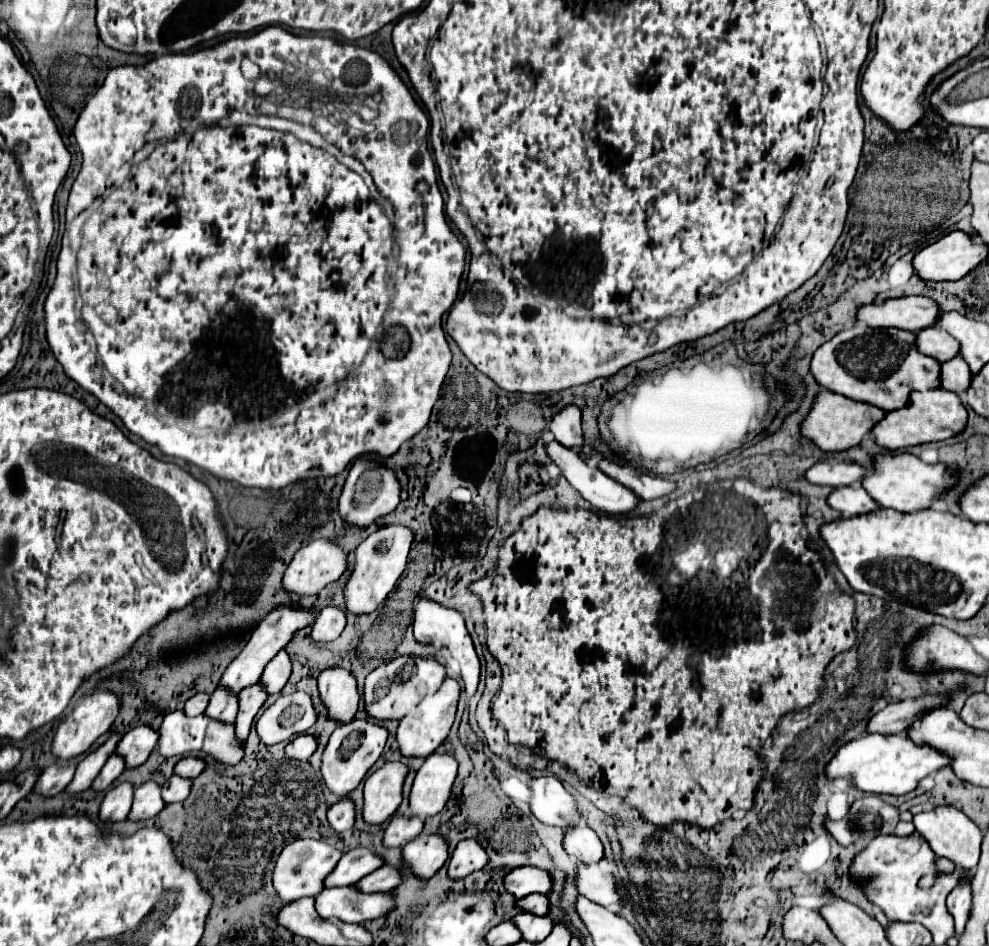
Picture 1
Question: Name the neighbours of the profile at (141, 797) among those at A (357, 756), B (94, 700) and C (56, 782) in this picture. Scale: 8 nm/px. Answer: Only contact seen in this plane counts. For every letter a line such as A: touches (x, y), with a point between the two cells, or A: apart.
A: apart
B: apart
C: apart

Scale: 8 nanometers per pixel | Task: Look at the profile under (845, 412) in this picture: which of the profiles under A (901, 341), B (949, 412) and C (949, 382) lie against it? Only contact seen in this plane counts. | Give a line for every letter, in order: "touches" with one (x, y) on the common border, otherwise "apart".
A: touches (855, 399)
B: touches (878, 422)
C: apart

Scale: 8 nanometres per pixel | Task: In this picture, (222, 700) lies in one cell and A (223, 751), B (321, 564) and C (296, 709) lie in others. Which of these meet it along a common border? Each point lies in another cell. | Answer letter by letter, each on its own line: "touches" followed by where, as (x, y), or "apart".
A: touches (221, 720)
B: apart
C: apart

